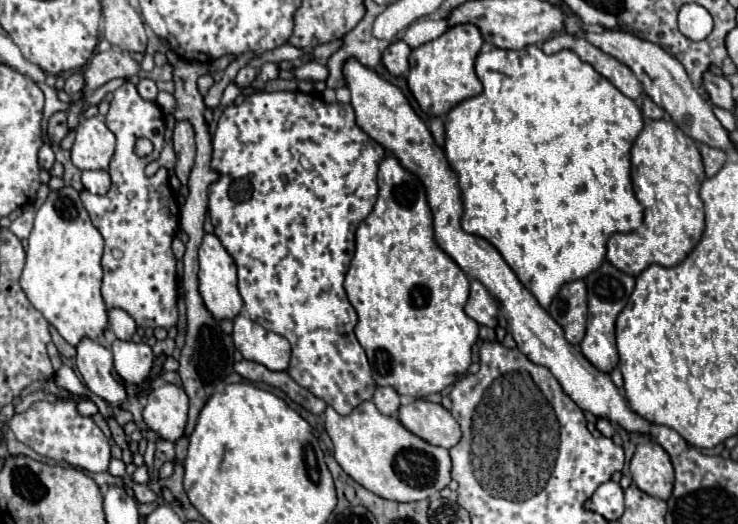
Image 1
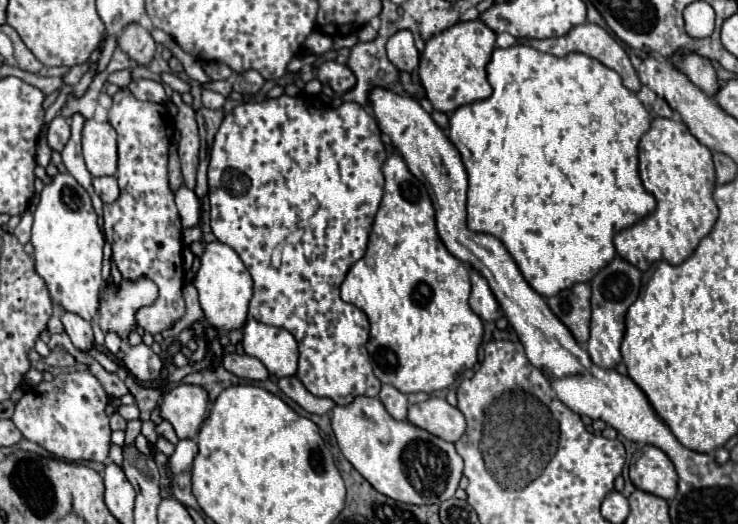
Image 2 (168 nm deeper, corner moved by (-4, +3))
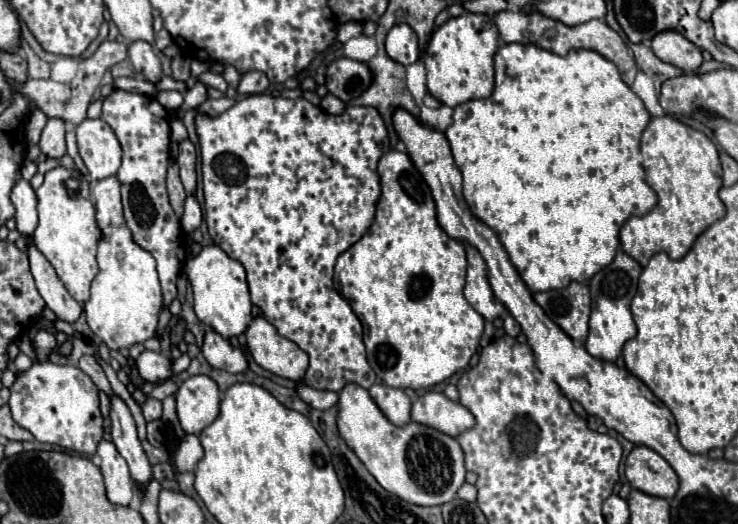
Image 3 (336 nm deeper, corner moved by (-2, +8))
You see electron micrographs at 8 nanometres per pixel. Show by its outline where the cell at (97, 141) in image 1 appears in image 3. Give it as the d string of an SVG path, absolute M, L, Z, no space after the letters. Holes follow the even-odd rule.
M84 119L76 127L76 137L80 157L88 167L92 181L116 175L122 149L108 123L104 123L102 119Z

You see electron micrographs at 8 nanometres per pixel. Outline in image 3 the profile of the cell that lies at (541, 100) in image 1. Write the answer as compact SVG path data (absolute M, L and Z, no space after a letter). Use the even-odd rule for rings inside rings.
M508 43L500 47L494 55L494 69L496 69L496 83L494 91L486 99L472 99L454 109L452 125L446 129L446 137L452 147L454 161L458 169L464 175L464 199L472 211L474 217L478 217L482 223L486 223L502 241L502 245L508 251L508 257L512 265L518 269L520 277L524 279L526 287L532 293L550 291L550 289L564 289L568 283L588 283L596 271L606 267L618 249L618 231L626 219L632 215L646 215L656 205L656 193L648 187L644 181L644 169L642 169L642 155L640 155L640 137L644 127L650 121L648 111L644 109L644 103L640 97L622 81L620 71L612 61L602 57L596 51L588 49L572 49L568 55L556 55L552 51L546 51L536 45L522 45L522 43Z

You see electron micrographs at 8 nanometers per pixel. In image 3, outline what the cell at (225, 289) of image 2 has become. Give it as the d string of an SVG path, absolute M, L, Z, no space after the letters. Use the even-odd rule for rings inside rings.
M206 245L196 257L186 261L184 271L194 291L194 311L198 319L226 339L238 337L240 333L244 333L252 319L250 289L248 289L244 267L236 259L230 259L220 247Z

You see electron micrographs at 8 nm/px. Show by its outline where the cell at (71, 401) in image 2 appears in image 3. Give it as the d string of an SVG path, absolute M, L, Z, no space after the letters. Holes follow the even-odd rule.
M34 363L28 371L16 373L18 379L10 387L10 409L16 423L28 429L36 441L60 445L64 449L94 455L104 435L102 413L98 407L98 387L94 381L74 365Z

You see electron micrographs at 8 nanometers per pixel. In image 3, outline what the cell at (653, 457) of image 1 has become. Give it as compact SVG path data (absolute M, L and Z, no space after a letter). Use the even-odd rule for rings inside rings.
M636 445L628 455L626 479L632 487L664 499L672 499L678 491L678 475L674 469L664 457L646 445Z

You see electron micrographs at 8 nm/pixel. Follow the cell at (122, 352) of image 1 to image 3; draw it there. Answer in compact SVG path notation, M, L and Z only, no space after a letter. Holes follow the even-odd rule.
M142 351L136 359L136 367L144 381L162 381L172 375L170 361L154 351Z

